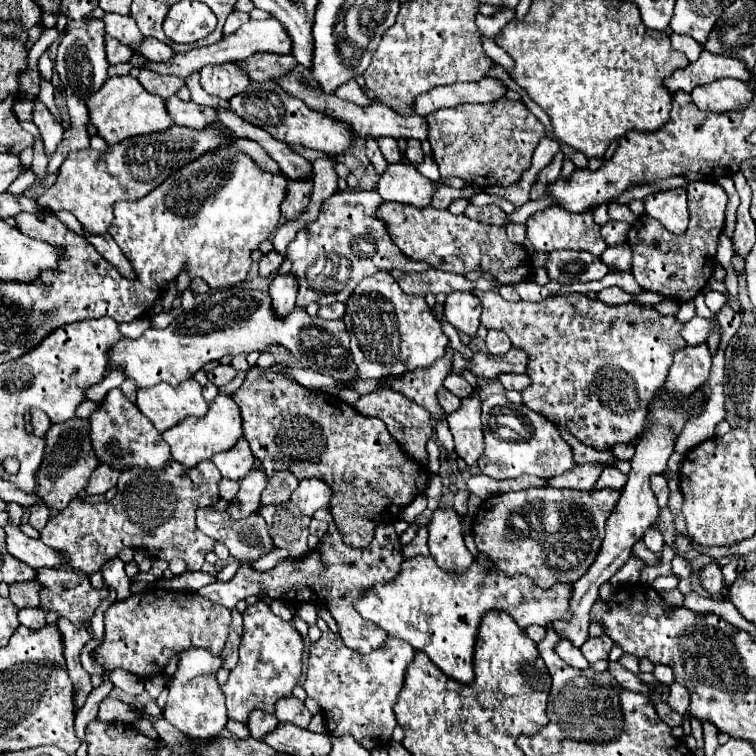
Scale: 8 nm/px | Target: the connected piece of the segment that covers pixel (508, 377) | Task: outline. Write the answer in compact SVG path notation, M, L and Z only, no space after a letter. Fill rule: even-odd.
M499 374L499 382L503 384L505 390L517 390L517 392L523 392L531 384L527 374Z

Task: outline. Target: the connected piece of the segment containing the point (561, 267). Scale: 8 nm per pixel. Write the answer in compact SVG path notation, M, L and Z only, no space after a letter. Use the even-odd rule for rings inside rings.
M553 250L547 254L545 270L551 282L557 284L575 284L575 282L589 282L603 278L609 268L589 252L575 252L575 250Z

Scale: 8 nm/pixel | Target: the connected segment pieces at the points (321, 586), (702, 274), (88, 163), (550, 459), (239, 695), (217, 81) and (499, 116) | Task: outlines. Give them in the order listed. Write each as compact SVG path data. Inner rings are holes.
M329 524L327 532L321 536L319 546L315 550L309 550L303 558L297 560L283 558L269 572L255 570L251 562L241 562L241 568L229 582L213 582L199 588L197 592L203 598L209 598L211 602L221 604L229 610L233 610L239 600L245 600L251 594L263 594L265 598L271 600L283 600L295 604L321 602L321 605L325 606L335 618L345 646L359 654L369 654L371 650L379 650L379 646L383 646L383 642L387 640L387 632L383 632L373 622L363 620L359 612L355 612L355 600L359 600L363 592L367 592L371 586L393 582L393 578L399 574L403 564L401 548L403 544L399 542L399 534L395 532L393 524L379 526L373 544L365 550L355 550L345 546L341 542L337 526Z
M689 182L687 186L689 196L689 230L681 236L663 234L663 226L651 218L651 216L635 216L629 206L623 204L609 204L609 216L611 220L623 220L623 222L635 222L629 230L627 242L633 250L633 266L631 272L637 280L637 284L643 290L657 292L673 302L689 302L693 300L711 278L711 272L715 268L715 252L717 252L717 240L721 234L721 228L725 224L725 206L727 206L727 194L719 184L711 182Z
M173 126L167 132L145 134L127 138L109 152L97 150L79 150L71 152L57 174L55 184L41 196L37 202L43 210L59 212L69 210L83 224L83 228L91 234L105 234L111 226L111 206L117 200L139 200L155 190L167 176L171 176L177 168L191 162L195 156L217 150L223 146L221 128L209 126L207 130L191 130L183 126Z
M493 394L483 402L481 422L485 434L485 452L479 458L479 468L487 476L497 480L517 478L523 474L553 478L577 468L573 448L559 436L557 428L527 406L515 406L505 396Z
M265 602L249 606L243 612L243 636L239 646L239 662L229 672L227 682L221 686L227 698L227 714L247 726L249 714L261 710L265 714L275 712L275 702L283 696L291 696L299 684L303 668L303 640L293 622L277 618Z
M219 64L201 68L201 86L223 100L231 100L235 94L241 94L251 80L239 64Z
M501 98L491 104L467 104L467 106L455 106L455 108L443 108L435 114L427 116L429 122L429 142L433 146L433 158L439 164L441 178L461 178L467 184L473 186L511 186L521 182L521 174L531 168L533 152L547 136L545 126L539 122L537 116L533 116L523 102Z

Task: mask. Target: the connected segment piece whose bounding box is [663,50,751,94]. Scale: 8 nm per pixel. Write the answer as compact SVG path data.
M703 50L697 62L689 64L683 70L675 70L669 78L665 78L663 84L669 88L671 94L675 94L677 90L691 92L693 88L711 84L719 78L735 78L741 82L749 82L751 72L747 70L745 62L737 62L735 58L727 58L727 56L715 56Z

